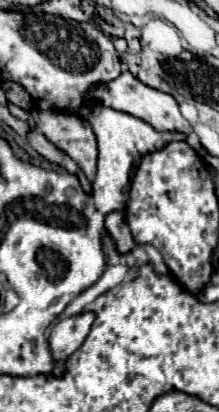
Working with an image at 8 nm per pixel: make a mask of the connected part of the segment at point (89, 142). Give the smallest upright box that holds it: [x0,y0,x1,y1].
[31,109,97,181]

